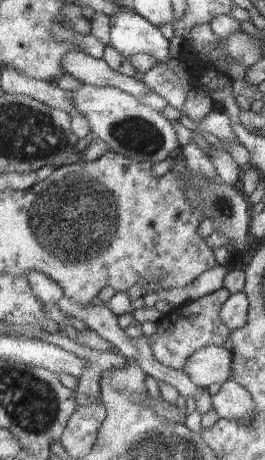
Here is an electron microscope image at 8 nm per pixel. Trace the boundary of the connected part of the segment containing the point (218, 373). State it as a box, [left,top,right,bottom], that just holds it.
[182,344,232,388]

